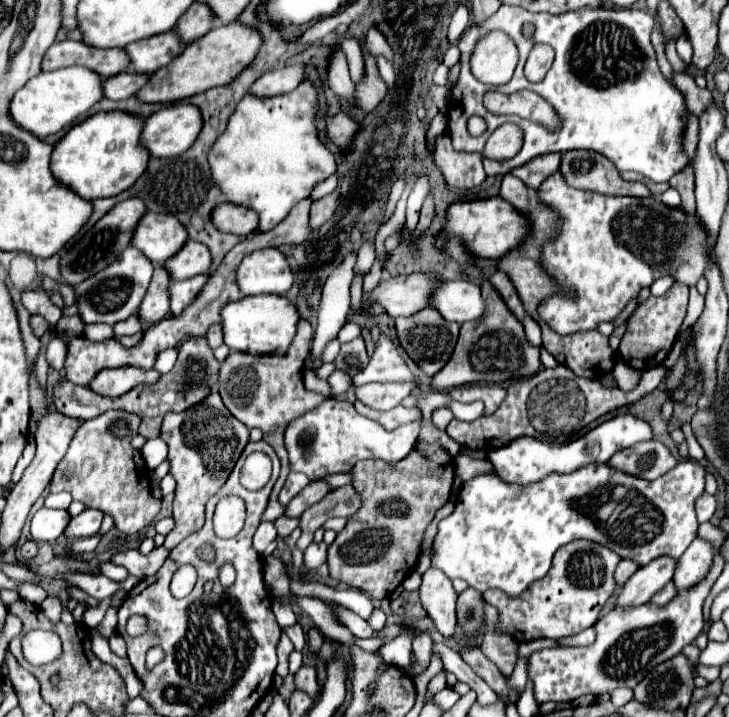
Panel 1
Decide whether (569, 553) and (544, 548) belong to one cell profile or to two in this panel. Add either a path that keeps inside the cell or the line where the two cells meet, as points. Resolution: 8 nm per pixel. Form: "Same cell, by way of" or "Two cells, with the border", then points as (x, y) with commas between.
Two cells, with the border (530, 585), (547, 574), (555, 552), (563, 544), (571, 543), (573, 540), (587, 539), (609, 548)

